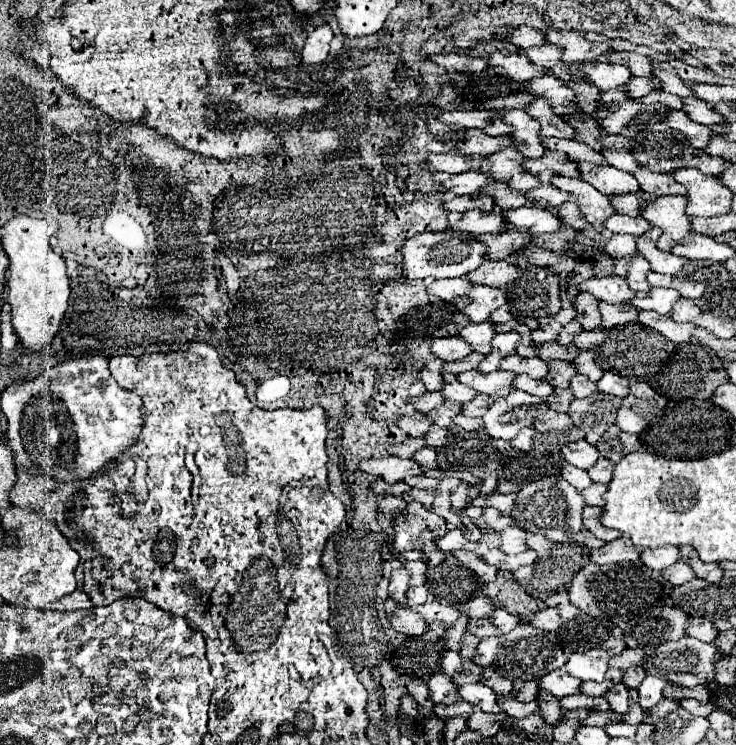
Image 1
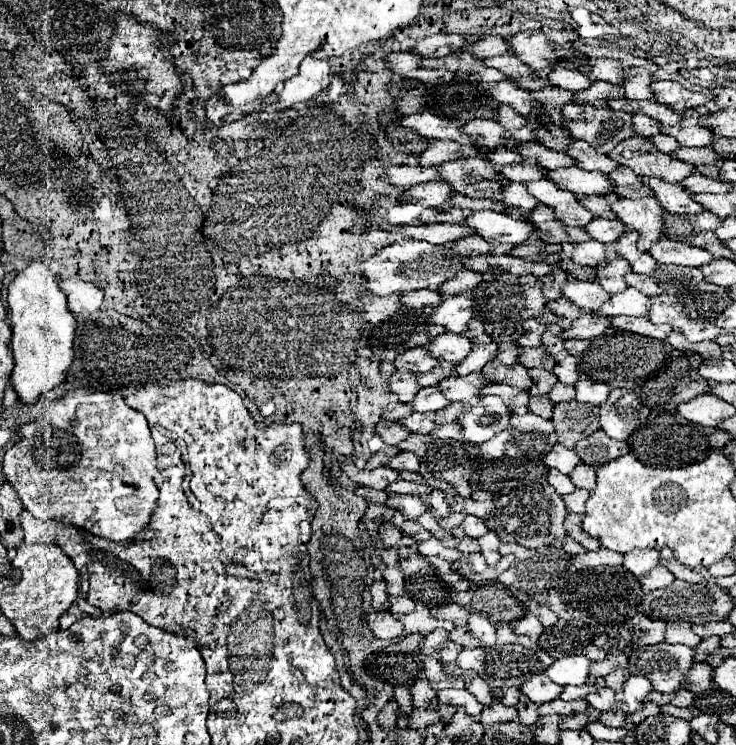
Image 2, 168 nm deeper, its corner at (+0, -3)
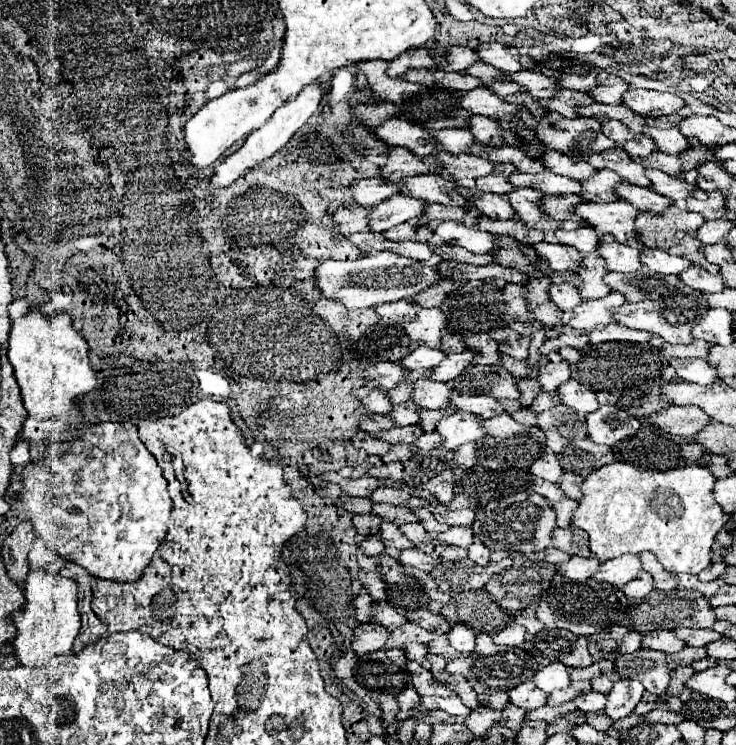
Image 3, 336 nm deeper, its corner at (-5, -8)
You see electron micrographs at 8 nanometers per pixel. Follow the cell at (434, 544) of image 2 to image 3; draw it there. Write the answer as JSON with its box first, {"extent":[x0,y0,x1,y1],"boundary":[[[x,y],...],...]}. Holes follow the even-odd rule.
{"extent":[397,549,435,573],"boundary":[[[403,549],[403,551],[399,553],[397,561],[403,563],[403,565],[417,567],[417,569],[421,569],[421,571],[425,571],[425,573],[429,573],[429,571],[435,567],[431,555],[423,553],[423,551],[419,551],[419,549]]]}

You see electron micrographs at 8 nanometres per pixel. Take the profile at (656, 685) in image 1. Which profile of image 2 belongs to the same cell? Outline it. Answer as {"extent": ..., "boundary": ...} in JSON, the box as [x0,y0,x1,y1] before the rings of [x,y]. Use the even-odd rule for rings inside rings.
{"extent":[618,676,652,714],"boundary":[[[630,676],[624,684],[622,696],[618,696],[622,700],[622,710],[626,714],[632,714],[636,710],[640,710],[644,706],[646,696],[652,692],[652,682],[648,682],[648,678],[644,676]]]}

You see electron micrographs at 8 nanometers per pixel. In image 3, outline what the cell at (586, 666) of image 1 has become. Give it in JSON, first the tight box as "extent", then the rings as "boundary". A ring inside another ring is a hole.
{"extent":[533,663,571,693],"boundary":[[[549,663],[547,667],[541,667],[535,675],[533,675],[533,683],[545,691],[545,693],[551,693],[555,689],[567,689],[571,685],[571,679],[569,679],[569,671],[571,667],[565,667],[561,663]]]}

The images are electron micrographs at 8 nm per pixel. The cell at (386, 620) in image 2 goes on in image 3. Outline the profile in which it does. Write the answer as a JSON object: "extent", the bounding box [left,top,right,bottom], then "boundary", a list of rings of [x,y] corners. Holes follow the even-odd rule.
{"extent":[351,623,389,655],"boundary":[[[379,623],[357,625],[353,639],[351,639],[351,647],[357,655],[379,651],[379,649],[383,649],[387,637],[389,637],[389,631],[385,627],[381,627]]]}

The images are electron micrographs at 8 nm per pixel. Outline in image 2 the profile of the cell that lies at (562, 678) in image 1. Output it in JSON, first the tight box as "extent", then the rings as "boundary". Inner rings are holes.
{"extent":[520,674,562,704],"boundary":[[[536,674],[532,676],[528,682],[524,682],[520,686],[520,690],[536,704],[546,704],[546,702],[552,702],[556,698],[560,698],[562,694],[562,686],[558,686],[556,682],[552,682],[546,674]]]}

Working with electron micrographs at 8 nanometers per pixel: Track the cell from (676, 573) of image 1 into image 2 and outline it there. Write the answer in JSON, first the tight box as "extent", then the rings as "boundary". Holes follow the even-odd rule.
{"extent":[640,566,676,590],"boundary":[[[658,566],[656,570],[650,570],[648,576],[640,578],[640,580],[642,580],[644,590],[656,590],[656,588],[666,588],[666,586],[670,586],[670,584],[676,580],[676,576],[674,576],[668,568]]]}

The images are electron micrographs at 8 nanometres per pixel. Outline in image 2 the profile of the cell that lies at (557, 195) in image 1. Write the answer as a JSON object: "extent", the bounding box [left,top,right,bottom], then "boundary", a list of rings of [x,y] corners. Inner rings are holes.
{"extent":[504,182,540,216],"boundary":[[[508,182],[504,186],[504,204],[506,204],[506,212],[512,216],[524,216],[528,212],[532,212],[540,202],[534,200],[534,196],[528,196],[526,184],[524,182]]]}

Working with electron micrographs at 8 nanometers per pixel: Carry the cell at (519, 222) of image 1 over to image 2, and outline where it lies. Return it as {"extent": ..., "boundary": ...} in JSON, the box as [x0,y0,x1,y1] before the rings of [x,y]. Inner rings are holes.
{"extent":[466,212,534,244],"boundary":[[[472,212],[466,220],[466,226],[478,230],[480,236],[500,242],[500,244],[522,244],[534,234],[534,224],[526,218],[514,218],[506,212]]]}

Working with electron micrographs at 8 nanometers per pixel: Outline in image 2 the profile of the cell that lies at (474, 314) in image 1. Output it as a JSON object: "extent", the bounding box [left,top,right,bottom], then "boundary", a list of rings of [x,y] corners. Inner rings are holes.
{"extent":[430,296,476,332],"boundary":[[[446,296],[442,306],[434,308],[430,314],[432,324],[446,326],[448,332],[466,332],[470,320],[476,316],[476,300],[464,296]]]}

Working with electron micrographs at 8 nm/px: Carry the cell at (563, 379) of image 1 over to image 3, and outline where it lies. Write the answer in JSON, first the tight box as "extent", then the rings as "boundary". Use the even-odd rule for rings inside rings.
{"extent":[517,379,541,407],"boundary":[[[521,379],[521,381],[517,381],[517,389],[521,393],[519,403],[525,405],[525,407],[541,393],[541,389],[537,387],[537,381],[535,379]]]}

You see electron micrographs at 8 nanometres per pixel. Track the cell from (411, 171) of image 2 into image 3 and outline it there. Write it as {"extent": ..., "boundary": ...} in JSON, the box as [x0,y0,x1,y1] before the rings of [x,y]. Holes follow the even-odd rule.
{"extent":[351,179,399,207],"boundary":[[[361,179],[351,185],[351,197],[357,205],[361,207],[375,207],[389,195],[397,193],[399,185],[397,183],[381,183],[381,179]]]}

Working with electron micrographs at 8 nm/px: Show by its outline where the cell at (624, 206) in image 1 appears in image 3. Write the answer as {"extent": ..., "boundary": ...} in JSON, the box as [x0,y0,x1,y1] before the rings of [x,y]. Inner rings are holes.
{"extent":[539,195,581,223],"boundary":[[[543,195],[541,197],[541,201],[539,201],[539,209],[543,211],[543,213],[547,213],[551,219],[555,219],[555,221],[567,221],[567,219],[571,219],[571,221],[577,221],[577,223],[581,223],[579,219],[577,219],[577,215],[573,213],[573,195]]]}

